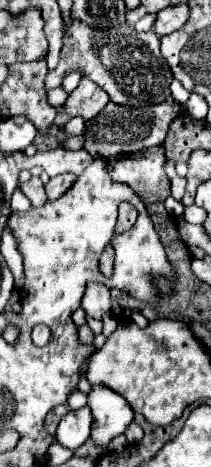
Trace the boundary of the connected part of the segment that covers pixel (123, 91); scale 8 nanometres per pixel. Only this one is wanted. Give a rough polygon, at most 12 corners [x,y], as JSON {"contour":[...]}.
{"contour":[[64,22],[46,90],[74,70],[122,106],[160,104],[172,72],[160,38]]}

